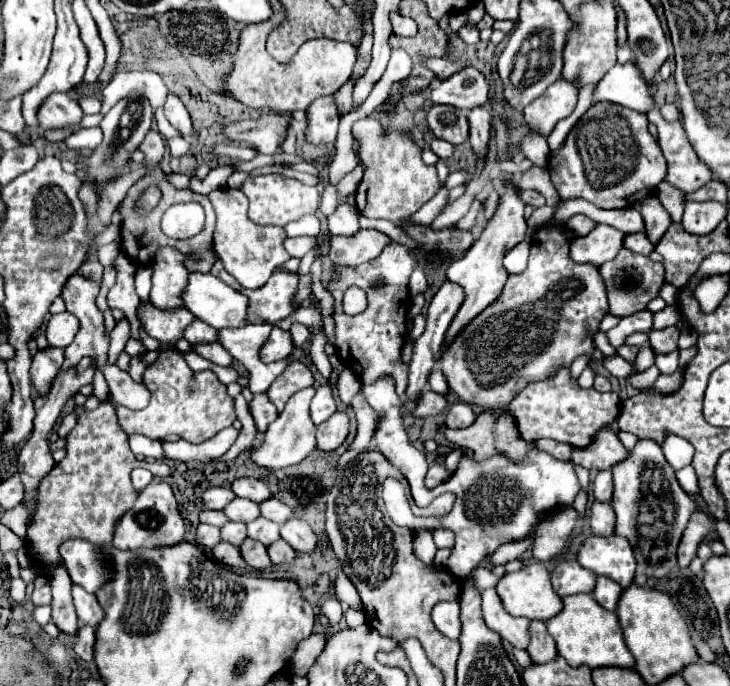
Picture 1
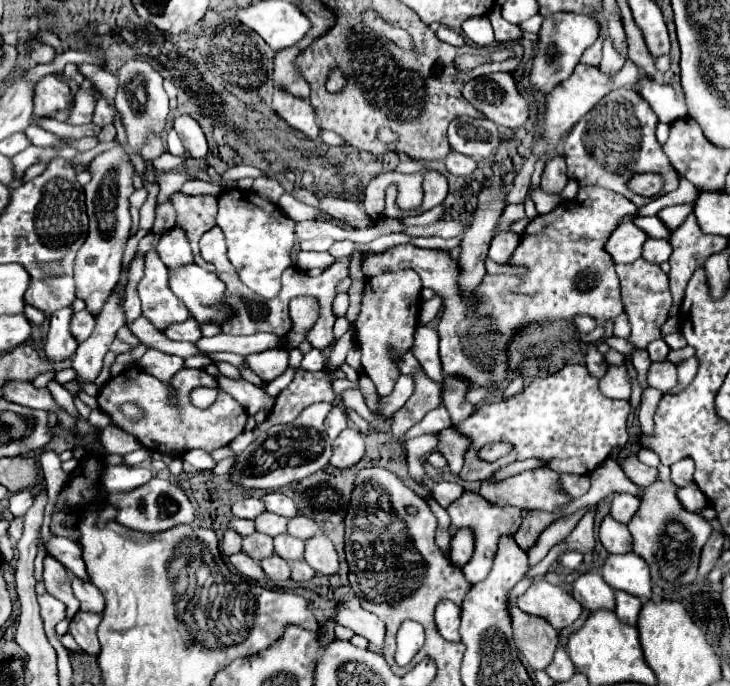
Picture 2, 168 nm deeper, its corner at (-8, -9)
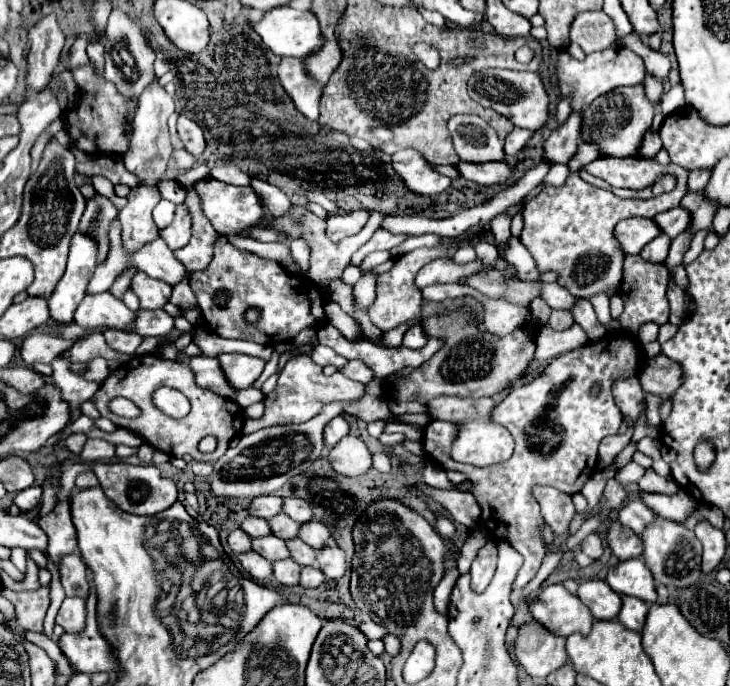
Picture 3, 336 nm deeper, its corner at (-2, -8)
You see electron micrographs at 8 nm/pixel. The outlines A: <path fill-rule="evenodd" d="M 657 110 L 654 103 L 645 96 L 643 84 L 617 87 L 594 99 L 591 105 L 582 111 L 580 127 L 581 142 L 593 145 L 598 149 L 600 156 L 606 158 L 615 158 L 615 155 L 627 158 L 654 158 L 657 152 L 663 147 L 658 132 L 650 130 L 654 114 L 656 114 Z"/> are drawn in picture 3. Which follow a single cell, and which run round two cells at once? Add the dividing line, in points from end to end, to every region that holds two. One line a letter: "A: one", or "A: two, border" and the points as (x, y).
A: two, border (649, 129), (638, 149), (641, 156)

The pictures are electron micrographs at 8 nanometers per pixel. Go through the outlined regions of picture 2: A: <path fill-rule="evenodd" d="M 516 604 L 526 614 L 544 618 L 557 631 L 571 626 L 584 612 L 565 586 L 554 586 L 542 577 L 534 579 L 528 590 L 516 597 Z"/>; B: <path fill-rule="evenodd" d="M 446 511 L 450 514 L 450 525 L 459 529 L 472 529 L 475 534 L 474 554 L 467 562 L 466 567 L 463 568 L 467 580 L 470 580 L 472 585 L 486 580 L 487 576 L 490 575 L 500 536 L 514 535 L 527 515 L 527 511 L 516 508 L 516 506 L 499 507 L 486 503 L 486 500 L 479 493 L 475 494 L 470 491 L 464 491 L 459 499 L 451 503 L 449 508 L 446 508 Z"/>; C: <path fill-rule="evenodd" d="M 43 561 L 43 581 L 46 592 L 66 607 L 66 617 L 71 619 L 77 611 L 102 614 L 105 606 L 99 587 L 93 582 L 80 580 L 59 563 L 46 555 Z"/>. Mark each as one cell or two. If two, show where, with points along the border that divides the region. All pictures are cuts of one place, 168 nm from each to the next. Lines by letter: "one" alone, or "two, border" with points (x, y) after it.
A: one
B: one
C: two, border (71, 574), (69, 576), (71, 590), (79, 602), (80, 608)

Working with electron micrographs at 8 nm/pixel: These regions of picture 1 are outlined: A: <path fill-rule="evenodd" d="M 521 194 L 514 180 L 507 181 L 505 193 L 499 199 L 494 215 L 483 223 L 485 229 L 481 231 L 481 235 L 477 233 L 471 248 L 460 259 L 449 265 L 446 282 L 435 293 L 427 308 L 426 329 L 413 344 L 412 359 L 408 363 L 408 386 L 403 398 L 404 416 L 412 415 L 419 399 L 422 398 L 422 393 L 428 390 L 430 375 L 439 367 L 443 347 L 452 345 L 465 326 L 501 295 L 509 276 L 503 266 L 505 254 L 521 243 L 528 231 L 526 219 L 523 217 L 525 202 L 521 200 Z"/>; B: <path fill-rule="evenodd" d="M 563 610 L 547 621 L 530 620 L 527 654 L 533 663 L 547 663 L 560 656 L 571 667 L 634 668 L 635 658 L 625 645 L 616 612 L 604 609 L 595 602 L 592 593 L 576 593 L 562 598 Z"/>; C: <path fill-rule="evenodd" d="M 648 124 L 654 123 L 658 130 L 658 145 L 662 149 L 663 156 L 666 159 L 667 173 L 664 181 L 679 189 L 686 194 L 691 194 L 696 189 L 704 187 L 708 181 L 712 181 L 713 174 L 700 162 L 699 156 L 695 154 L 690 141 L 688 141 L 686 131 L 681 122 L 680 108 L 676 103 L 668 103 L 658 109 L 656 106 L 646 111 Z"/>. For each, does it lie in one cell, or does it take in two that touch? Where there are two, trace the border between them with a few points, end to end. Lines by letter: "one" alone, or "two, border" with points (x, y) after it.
A: two, border (446, 282), (452, 281), (462, 288), (463, 300), (446, 328), (442, 342), (443, 346)
B: two, border (545, 622), (546, 630), (554, 640), (555, 650), (558, 655)
C: two, border (660, 109), (659, 112), (664, 120), (680, 120)

